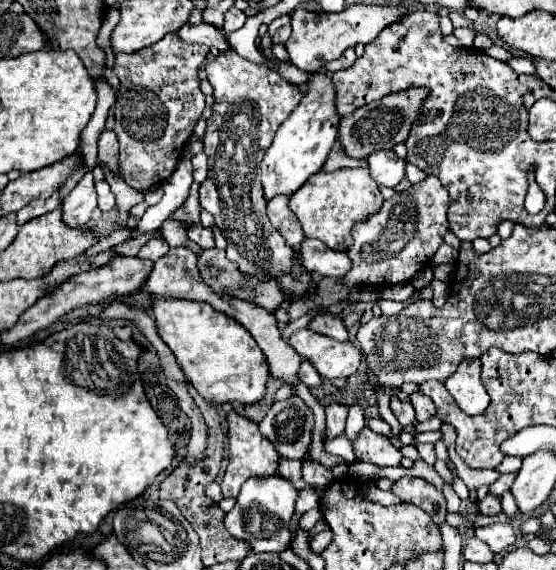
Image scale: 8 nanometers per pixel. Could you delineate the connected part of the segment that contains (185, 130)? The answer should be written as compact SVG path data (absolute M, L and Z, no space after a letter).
M170 34L158 40L154 46L142 48L134 54L116 54L114 72L120 78L120 92L116 94L116 104L114 104L114 116L116 116L114 132L120 142L118 168L126 184L136 188L138 192L146 192L162 184L174 172L176 162L184 150L184 144L192 136L196 120L202 116L206 98L198 86L200 84L198 70L206 64L208 50L210 48L202 44L186 44L178 38L178 34Z

